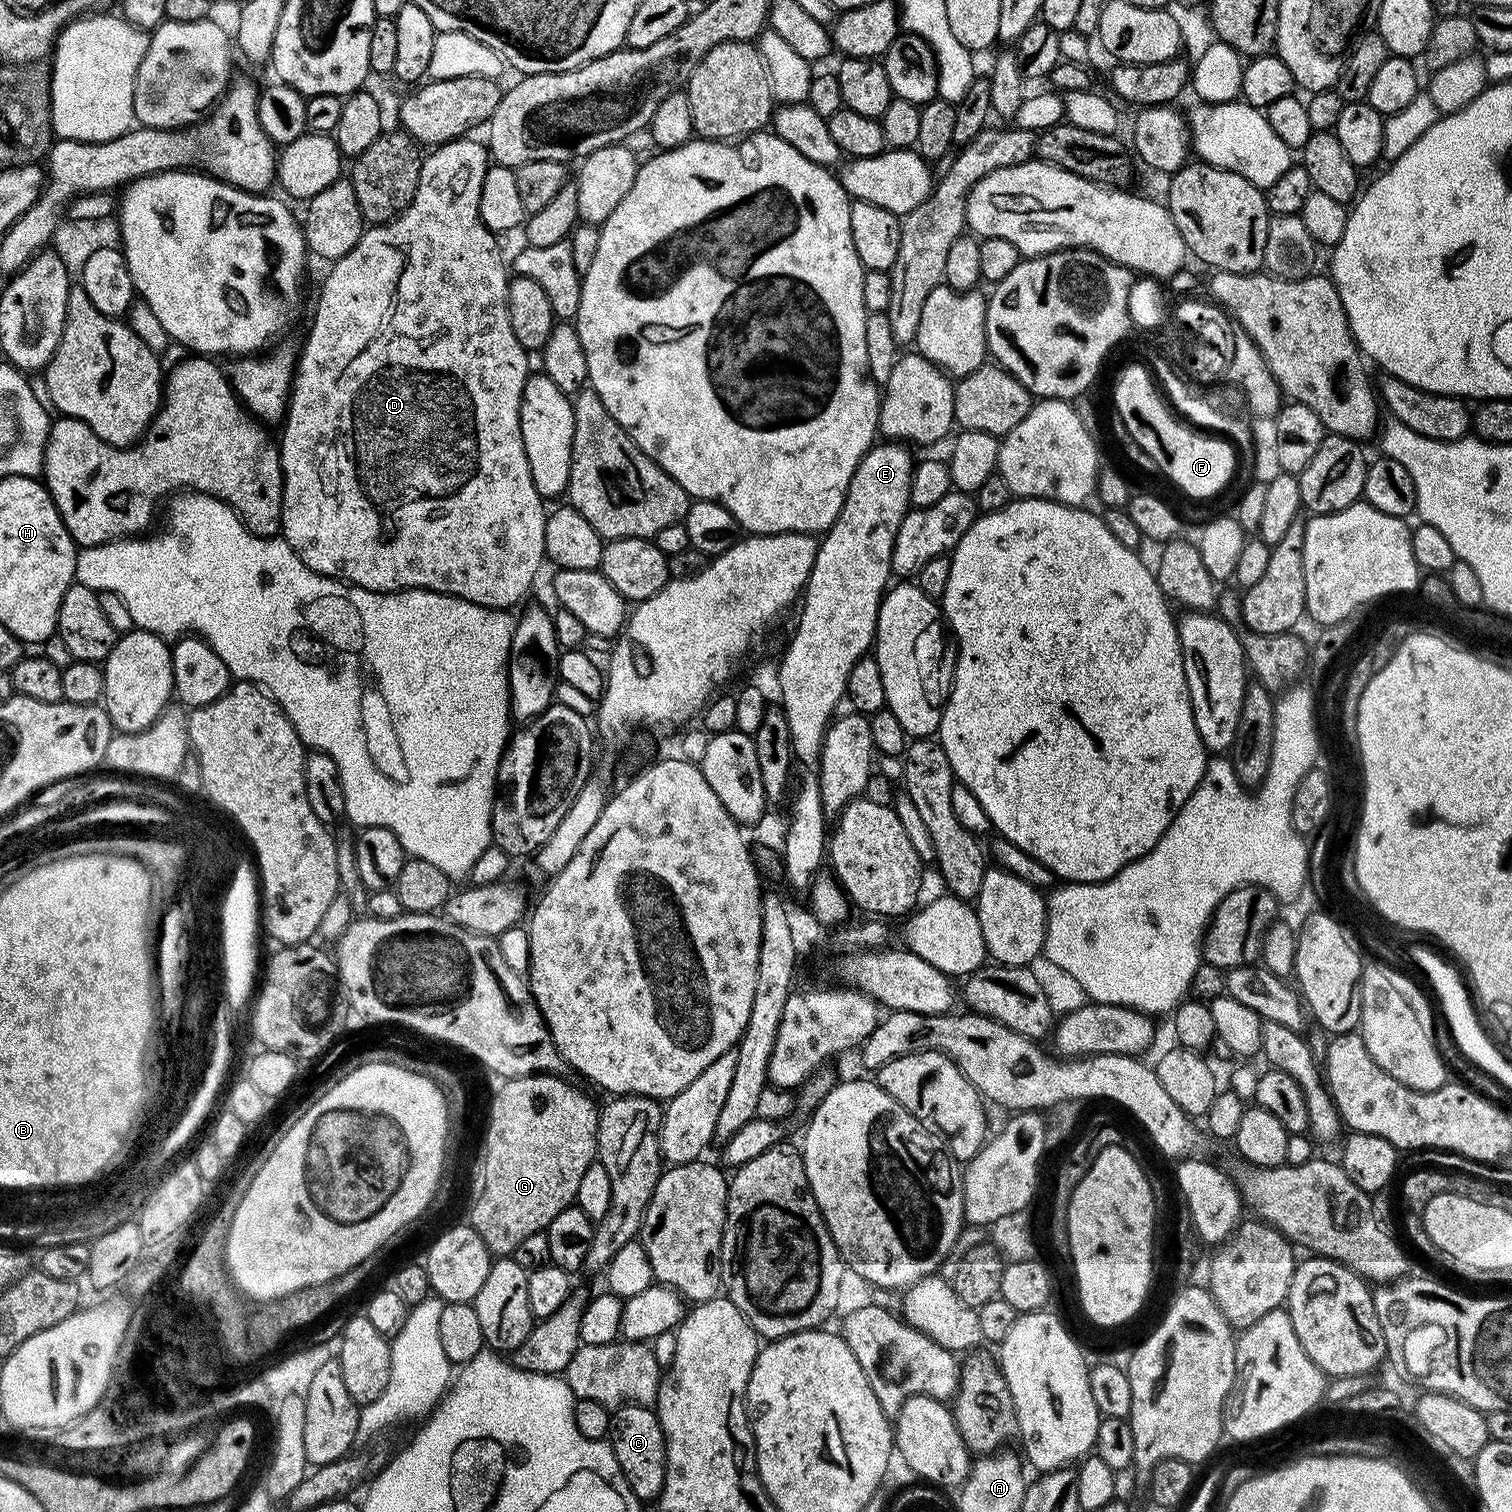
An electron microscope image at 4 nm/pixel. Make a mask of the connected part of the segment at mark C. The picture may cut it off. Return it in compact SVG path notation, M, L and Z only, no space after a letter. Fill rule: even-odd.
M624 1404L611 1413L611 1418L607 1439L612 1445L612 1459L618 1462L637 1500L655 1501L664 1489L666 1478L666 1446L660 1419L651 1407L642 1404Z

